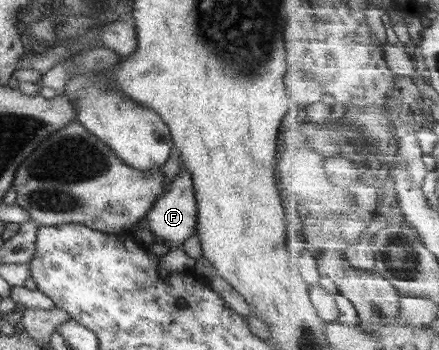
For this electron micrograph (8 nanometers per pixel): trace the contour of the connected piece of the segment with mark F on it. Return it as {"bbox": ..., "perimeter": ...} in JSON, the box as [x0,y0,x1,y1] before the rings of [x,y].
{"bbox":[145,167,197,248],"perimeter":[[[180,167],[180,171],[171,181],[166,192],[152,204],[150,211],[145,216],[146,229],[149,230],[157,241],[162,241],[168,248],[182,246],[185,239],[195,233],[197,207],[191,184],[191,177]]]}

